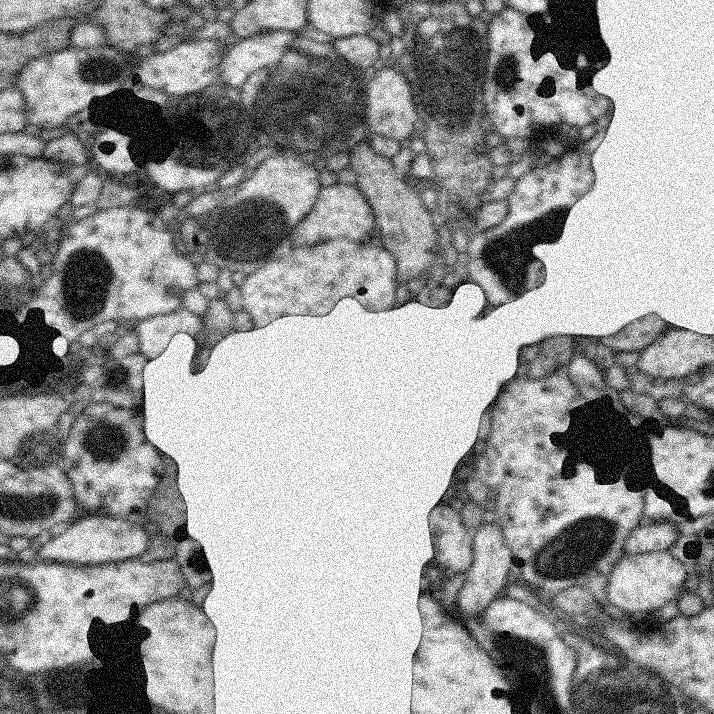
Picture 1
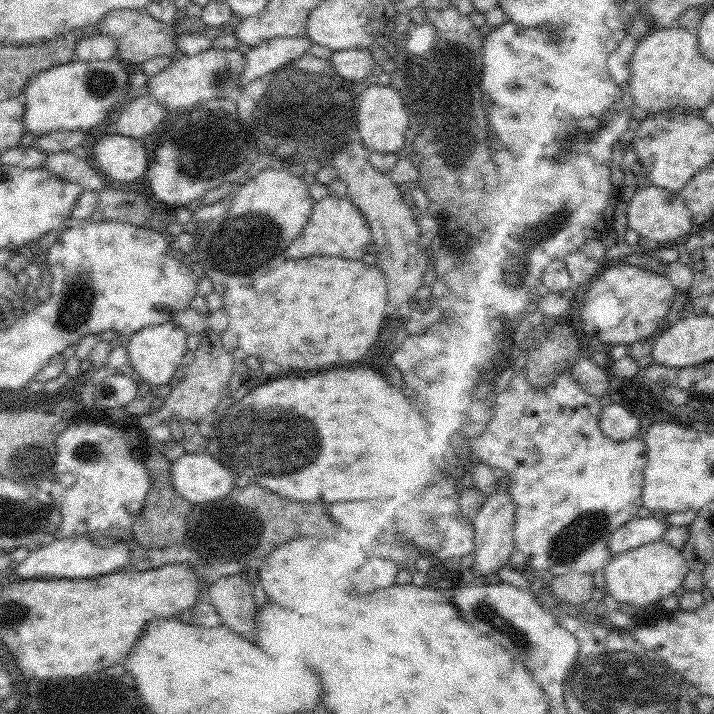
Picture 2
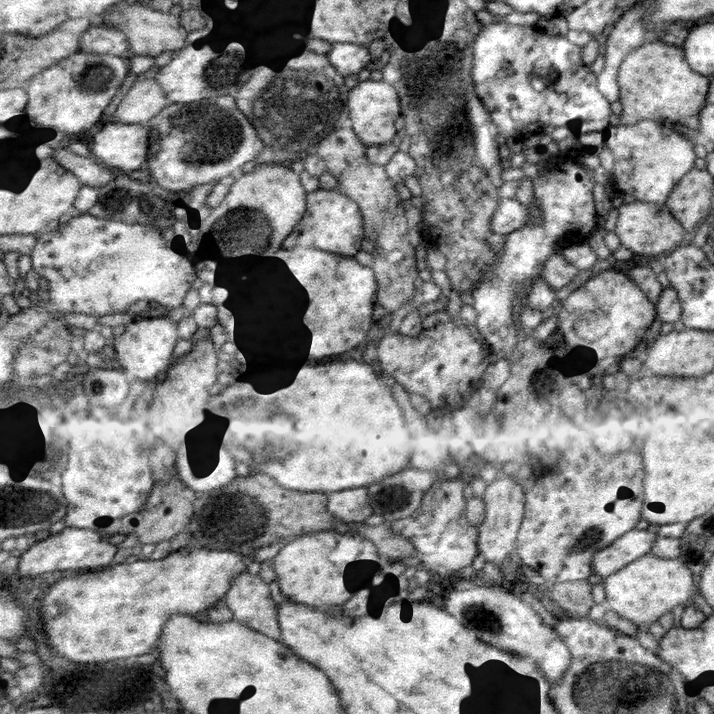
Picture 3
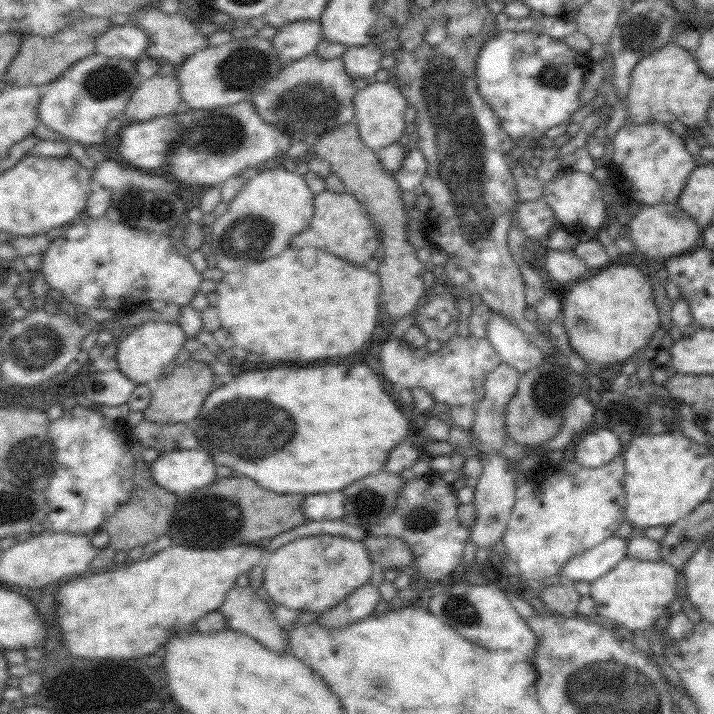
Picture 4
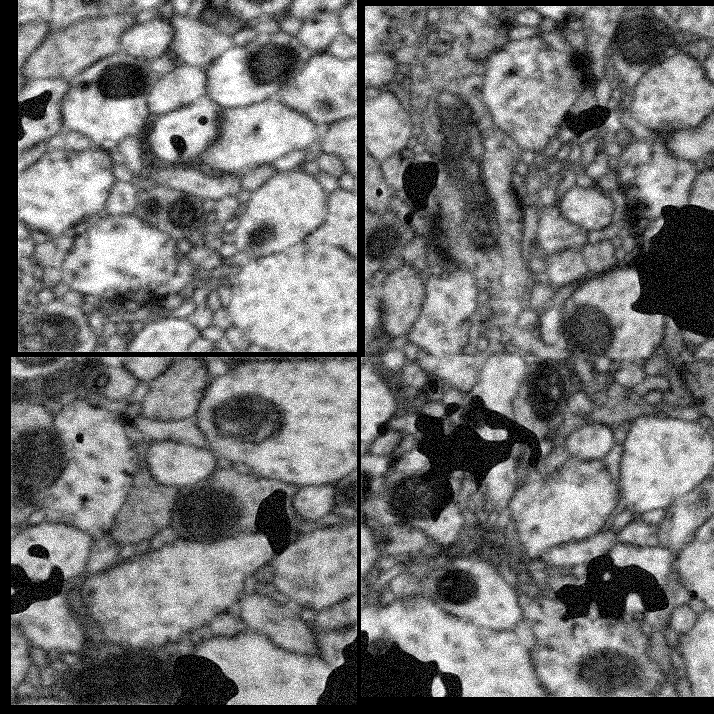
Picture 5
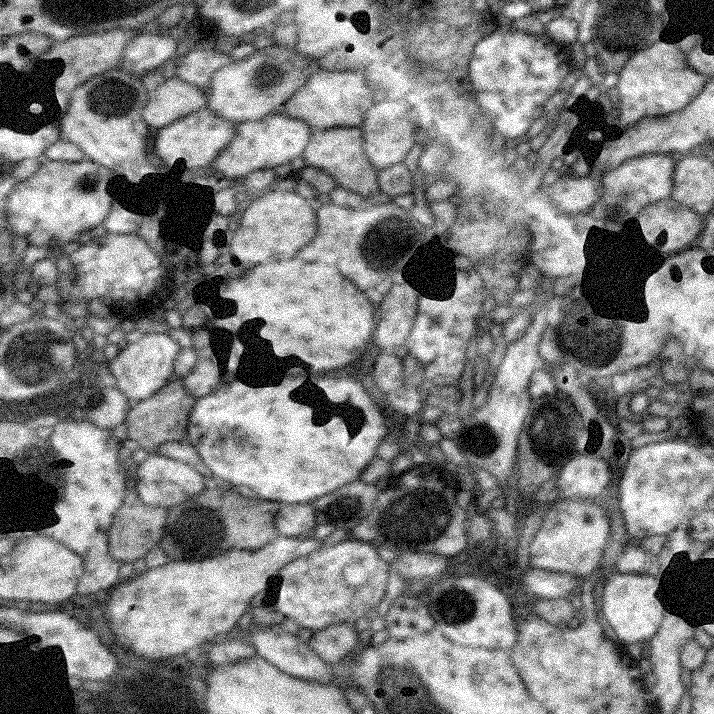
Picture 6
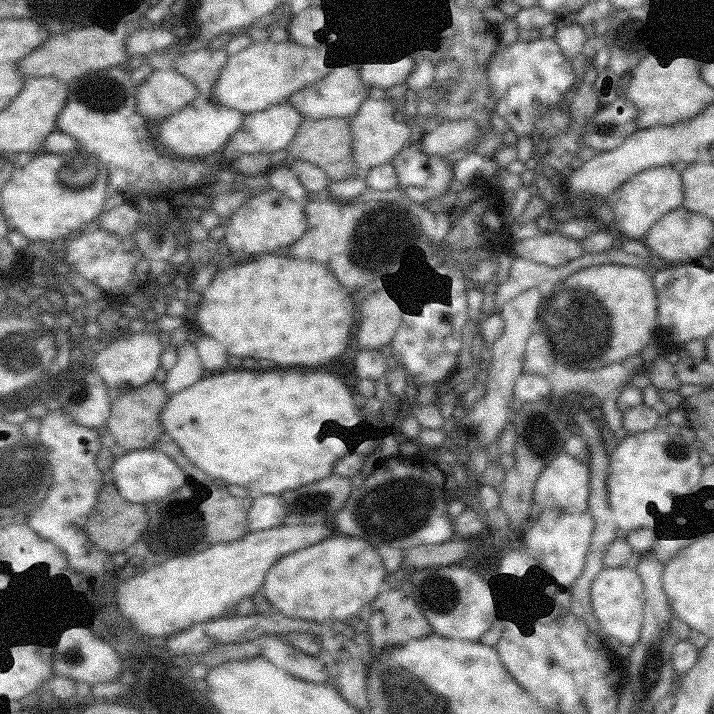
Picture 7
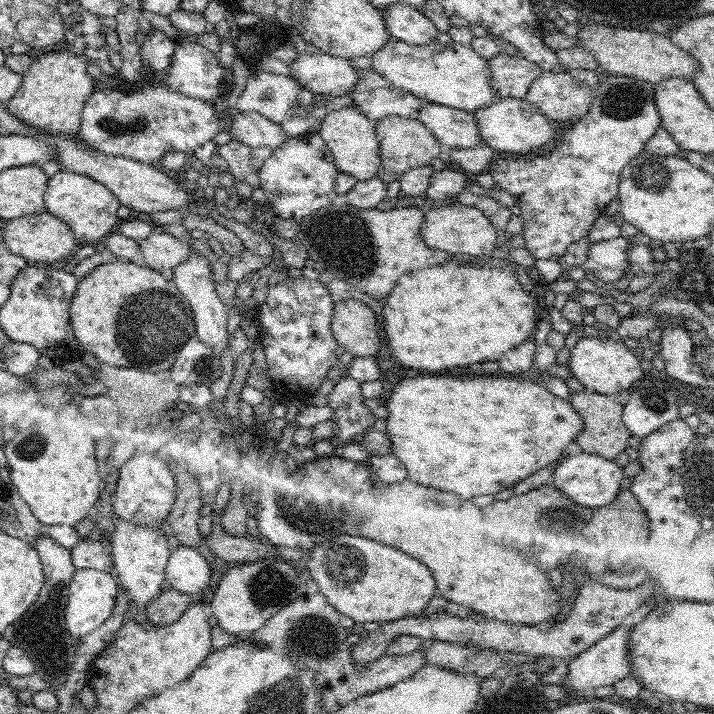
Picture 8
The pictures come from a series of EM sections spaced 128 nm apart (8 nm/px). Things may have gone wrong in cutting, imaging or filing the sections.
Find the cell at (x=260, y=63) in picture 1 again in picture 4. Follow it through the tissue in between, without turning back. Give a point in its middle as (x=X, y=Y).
(x=300, y=40)

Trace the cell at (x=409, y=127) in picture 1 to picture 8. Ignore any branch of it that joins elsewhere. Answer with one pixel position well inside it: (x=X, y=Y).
(x=353, y=149)

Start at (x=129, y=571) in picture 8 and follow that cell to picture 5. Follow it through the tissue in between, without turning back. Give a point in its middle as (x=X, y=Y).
(x=572, y=505)

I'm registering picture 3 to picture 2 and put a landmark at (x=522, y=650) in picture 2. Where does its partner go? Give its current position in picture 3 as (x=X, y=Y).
(x=527, y=660)

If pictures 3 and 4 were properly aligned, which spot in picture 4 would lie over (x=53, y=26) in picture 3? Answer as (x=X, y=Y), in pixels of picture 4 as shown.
(x=63, y=25)

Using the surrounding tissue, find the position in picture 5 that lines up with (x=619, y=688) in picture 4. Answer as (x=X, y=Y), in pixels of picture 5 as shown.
(x=623, y=670)

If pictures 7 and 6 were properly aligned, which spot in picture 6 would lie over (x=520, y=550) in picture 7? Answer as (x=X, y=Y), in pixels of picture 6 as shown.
(x=530, y=558)

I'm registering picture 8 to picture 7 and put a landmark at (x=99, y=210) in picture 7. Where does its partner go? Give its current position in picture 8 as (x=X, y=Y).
(x=627, y=212)

